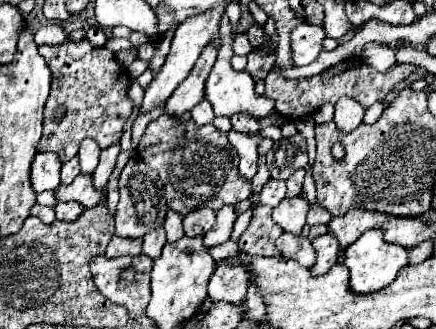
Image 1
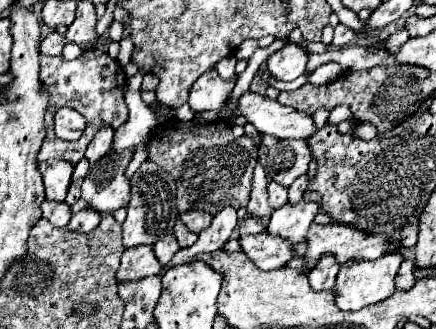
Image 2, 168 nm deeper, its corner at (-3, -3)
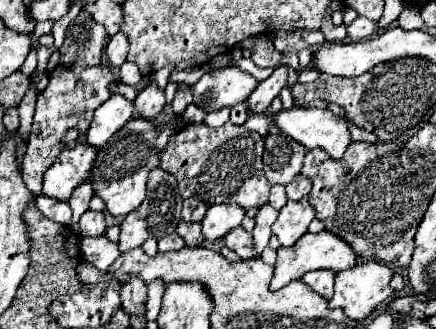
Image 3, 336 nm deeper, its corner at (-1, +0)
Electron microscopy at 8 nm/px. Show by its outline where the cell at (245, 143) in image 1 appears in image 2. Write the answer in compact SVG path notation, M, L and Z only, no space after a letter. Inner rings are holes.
M261 164L255 166L255 172L253 172L253 182L251 182L251 200L247 204L247 212L251 216L259 216L263 218L265 222L269 222L269 216L271 216L271 208L267 204L267 174L263 170Z

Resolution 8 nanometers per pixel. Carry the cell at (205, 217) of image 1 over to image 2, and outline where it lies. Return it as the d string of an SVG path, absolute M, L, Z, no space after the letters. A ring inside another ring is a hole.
M185 212L185 214L181 214L181 220L185 222L185 226L187 226L191 232L199 234L199 232L203 232L205 228L211 226L213 216L207 214L207 212Z

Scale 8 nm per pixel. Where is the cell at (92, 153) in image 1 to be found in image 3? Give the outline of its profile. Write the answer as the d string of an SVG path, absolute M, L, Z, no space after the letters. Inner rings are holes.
M111 95L109 101L105 101L105 105L101 105L97 109L97 113L95 113L95 117L91 121L91 127L87 131L87 143L93 145L93 147L97 147L97 149L103 147L109 141L109 137L113 133L117 133L131 117L133 117L133 101L127 101L123 95Z

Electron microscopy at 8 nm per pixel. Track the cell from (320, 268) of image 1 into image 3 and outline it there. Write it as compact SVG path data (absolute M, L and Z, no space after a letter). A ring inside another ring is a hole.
M309 271L305 273L305 277L301 279L305 285L309 285L315 293L319 293L325 299L333 297L333 271Z

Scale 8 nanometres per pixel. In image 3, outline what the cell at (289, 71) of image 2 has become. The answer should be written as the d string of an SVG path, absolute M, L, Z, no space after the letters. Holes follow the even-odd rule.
M281 65L273 71L269 79L259 83L259 87L249 95L247 107L251 113L265 113L271 105L271 101L281 93L281 89L287 85L287 67Z

